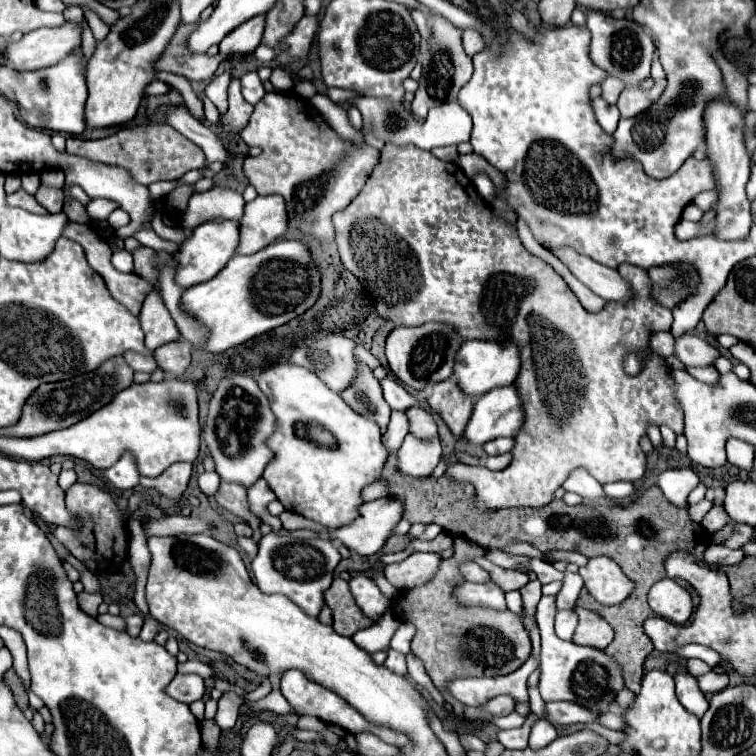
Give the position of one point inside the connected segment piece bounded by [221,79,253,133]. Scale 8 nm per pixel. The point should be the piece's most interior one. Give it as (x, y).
(239, 111)

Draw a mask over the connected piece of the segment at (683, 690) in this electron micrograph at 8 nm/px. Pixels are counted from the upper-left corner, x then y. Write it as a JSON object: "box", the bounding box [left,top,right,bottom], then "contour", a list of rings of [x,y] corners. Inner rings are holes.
{"box":[675,673,709,717],"contour":[[[677,673],[675,675],[675,685],[677,685],[679,703],[685,709],[689,709],[689,713],[693,713],[695,717],[703,717],[705,711],[709,709],[709,701],[699,691],[695,677],[689,675],[689,673]]]}

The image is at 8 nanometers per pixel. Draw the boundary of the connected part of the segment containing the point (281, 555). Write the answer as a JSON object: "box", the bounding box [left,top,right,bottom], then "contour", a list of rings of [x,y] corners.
{"box":[251,529,341,617],"contour":[[[273,529],[259,541],[259,553],[251,563],[257,587],[263,593],[283,593],[307,615],[317,617],[323,609],[323,593],[331,585],[333,569],[341,561],[337,547],[327,539],[295,539],[291,535],[279,535]]]}

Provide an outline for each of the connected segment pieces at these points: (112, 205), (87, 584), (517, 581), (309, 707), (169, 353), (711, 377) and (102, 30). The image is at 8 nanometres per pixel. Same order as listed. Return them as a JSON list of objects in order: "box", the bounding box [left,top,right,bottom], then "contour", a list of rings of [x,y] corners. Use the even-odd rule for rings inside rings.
[{"box":[85,199,119,219],"contour":[[[91,199],[85,207],[87,215],[91,219],[107,219],[111,211],[115,211],[119,205],[115,201],[109,201],[109,199]]]},{"box":[66,553,100,593],"contour":[[[69,553],[66,557],[66,561],[74,566],[80,573],[80,581],[84,585],[84,590],[89,593],[100,592],[100,582],[98,577],[85,568],[82,562],[79,562],[73,555]]]},{"box":[481,557,529,591],"contour":[[[481,557],[481,567],[489,573],[491,580],[494,583],[497,583],[503,591],[521,589],[521,587],[525,587],[525,585],[527,585],[527,581],[529,581],[527,573],[497,567],[497,565],[489,563],[485,557]]]},{"box":[279,669,411,749],"contour":[[[297,669],[285,671],[285,675],[281,677],[281,683],[279,683],[279,691],[303,715],[315,715],[315,717],[319,717],[325,723],[339,725],[339,727],[343,727],[351,735],[357,735],[357,733],[377,733],[385,743],[395,745],[399,749],[411,745],[411,741],[409,741],[409,737],[405,733],[397,733],[397,731],[389,729],[389,727],[381,727],[381,725],[369,725],[369,721],[365,721],[365,717],[361,717],[361,713],[357,713],[357,709],[351,709],[347,701],[341,701],[341,697],[337,697],[337,693],[333,693],[331,689],[325,689],[323,685],[317,685],[315,681],[309,681],[305,677],[305,673],[301,673]]]},{"box":[153,339,193,377],"contour":[[[177,339],[173,343],[165,343],[159,349],[155,349],[153,359],[157,361],[157,367],[165,371],[167,377],[179,377],[185,373],[191,361],[191,349],[193,345],[189,341]]]},{"box":[685,365,719,383],"contour":[[[707,365],[707,367],[685,367],[685,371],[687,371],[689,375],[695,375],[695,377],[697,377],[699,381],[703,381],[703,383],[715,383],[715,381],[719,379],[717,369],[711,367],[711,365]]]},{"box":[84,7,109,41],"contour":[[[84,7],[84,17],[87,19],[87,23],[89,23],[89,27],[91,27],[91,31],[93,31],[93,37],[97,39],[97,41],[103,41],[105,37],[107,37],[107,33],[109,33],[109,27],[95,15],[93,11],[89,8]]]}]

